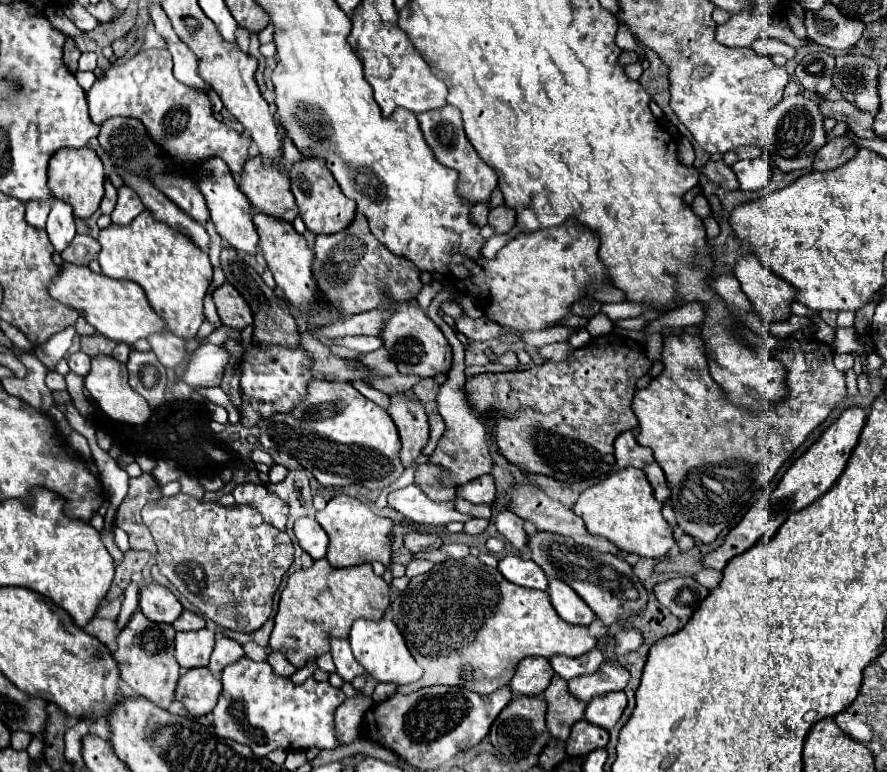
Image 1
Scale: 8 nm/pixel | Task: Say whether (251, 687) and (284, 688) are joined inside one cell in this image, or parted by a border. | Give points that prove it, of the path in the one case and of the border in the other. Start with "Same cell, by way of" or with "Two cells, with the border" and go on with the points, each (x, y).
Same cell, by way of (268, 687)

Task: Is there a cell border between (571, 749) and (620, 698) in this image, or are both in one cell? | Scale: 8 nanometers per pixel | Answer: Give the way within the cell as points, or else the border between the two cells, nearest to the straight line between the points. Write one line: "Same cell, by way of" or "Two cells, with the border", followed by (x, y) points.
Two cells, with the border (585, 719), (586, 721), (588, 721), (588, 723), (592, 723), (592, 725), (597, 725), (598, 727), (602, 727), (602, 729), (609, 731)

